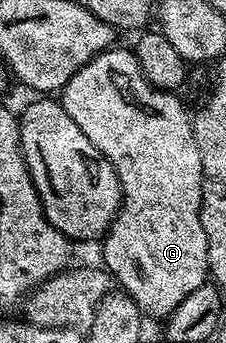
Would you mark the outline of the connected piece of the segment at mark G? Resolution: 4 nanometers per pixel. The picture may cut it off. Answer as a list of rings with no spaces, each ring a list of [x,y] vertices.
[[[118,49],[105,50],[102,54],[97,54],[88,64],[84,64],[84,68],[80,68],[80,72],[76,72],[76,76],[72,76],[72,80],[68,80],[68,84],[62,87],[60,101],[64,112],[68,112],[68,116],[72,116],[72,120],[76,120],[76,128],[80,128],[80,132],[84,132],[84,136],[88,136],[88,140],[92,140],[94,147],[110,161],[118,177],[118,183],[122,186],[122,205],[119,206],[118,215],[114,217],[114,222],[110,225],[110,229],[106,231],[104,241],[101,243],[101,245],[103,244],[102,258],[106,261],[103,262],[105,269],[110,271],[115,283],[121,287],[126,297],[131,298],[136,303],[143,315],[150,317],[151,314],[154,318],[165,320],[178,307],[180,300],[184,300],[184,296],[196,292],[196,288],[207,285],[210,273],[208,240],[204,236],[204,228],[202,227],[200,148],[196,148],[196,136],[194,135],[191,111],[186,111],[185,104],[178,99],[179,95],[169,90],[158,90],[147,80],[140,68],[140,64],[136,60],[133,49]]]

